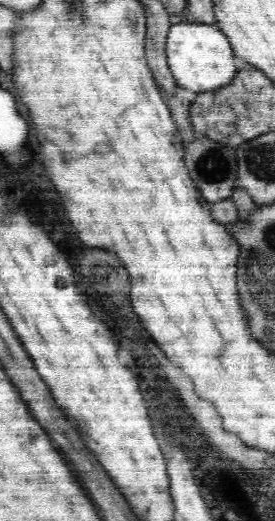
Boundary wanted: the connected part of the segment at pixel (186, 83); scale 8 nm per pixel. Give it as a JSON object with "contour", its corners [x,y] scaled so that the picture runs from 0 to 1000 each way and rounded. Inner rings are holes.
{"contour":[[[633,38],[607,65],[600,98],[625,146],[655,169],[698,180],[851,161],[865,138],[844,119],[840,79],[789,46],[684,44]]]}

